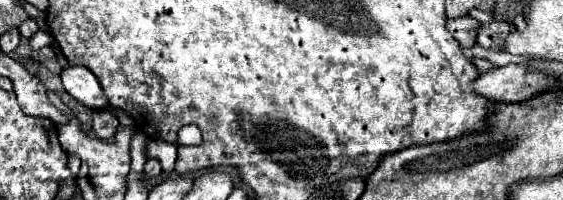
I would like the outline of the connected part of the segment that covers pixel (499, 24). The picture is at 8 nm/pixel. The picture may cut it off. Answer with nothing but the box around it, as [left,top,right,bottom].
[477,20,511,48]

